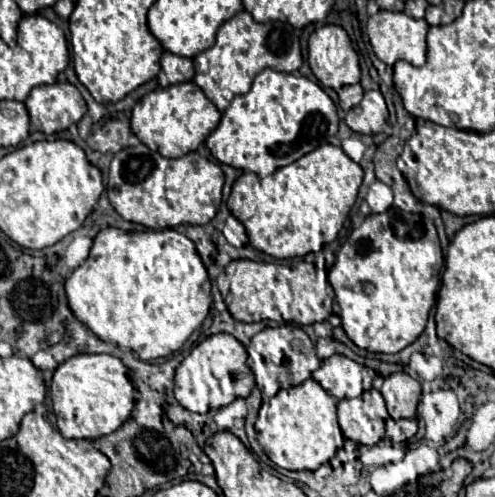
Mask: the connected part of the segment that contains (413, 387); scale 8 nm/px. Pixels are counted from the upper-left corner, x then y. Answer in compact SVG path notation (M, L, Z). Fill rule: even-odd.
M393 373L383 381L381 395L393 419L413 419L421 397L421 385L407 373Z

